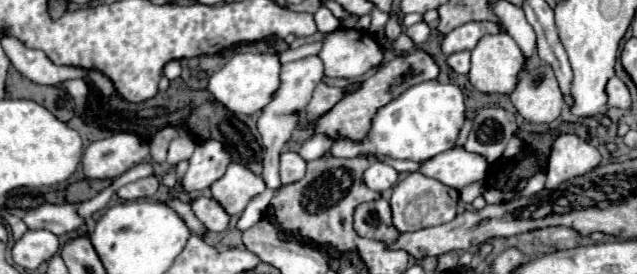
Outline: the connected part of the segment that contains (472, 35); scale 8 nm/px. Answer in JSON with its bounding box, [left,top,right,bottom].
[442,21,502,55]

